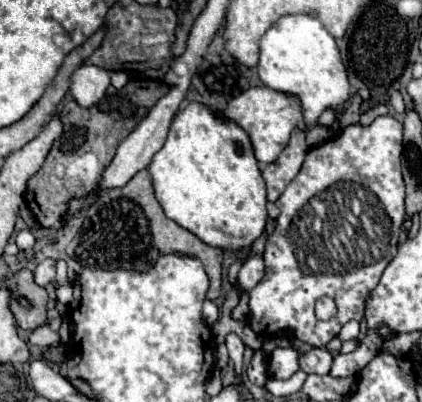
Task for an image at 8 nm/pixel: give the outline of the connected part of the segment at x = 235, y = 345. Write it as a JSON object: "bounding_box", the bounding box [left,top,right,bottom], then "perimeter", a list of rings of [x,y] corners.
{"bounding_box":[226,333,244,375],"perimeter":[[[228,333],[228,335],[226,335],[226,347],[228,347],[230,359],[232,359],[232,363],[234,363],[234,369],[236,369],[236,373],[240,375],[240,373],[242,373],[244,343],[242,343],[242,339],[240,339],[236,333]]]}

